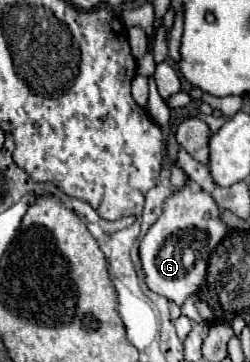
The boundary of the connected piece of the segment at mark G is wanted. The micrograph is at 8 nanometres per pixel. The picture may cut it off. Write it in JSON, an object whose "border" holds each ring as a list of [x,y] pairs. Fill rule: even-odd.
{"border":[[[186,183],[164,201],[164,211],[150,231],[140,241],[140,259],[146,273],[146,283],[158,295],[182,305],[190,293],[196,293],[206,279],[210,251],[222,241],[228,227],[220,219],[220,209],[214,199]]]}

